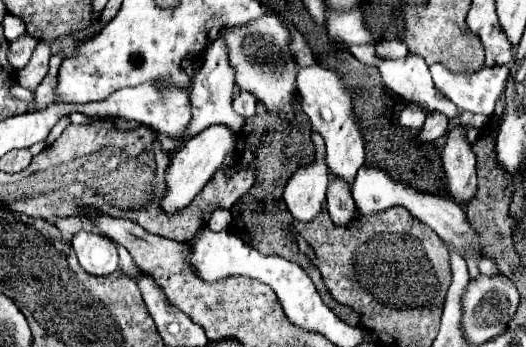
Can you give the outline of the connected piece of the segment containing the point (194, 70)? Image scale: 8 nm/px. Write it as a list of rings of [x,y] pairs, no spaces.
[[[190,54],[190,56],[182,58],[182,66],[180,68],[192,80],[198,74],[198,70],[202,68],[202,64],[204,64],[204,54]]]

